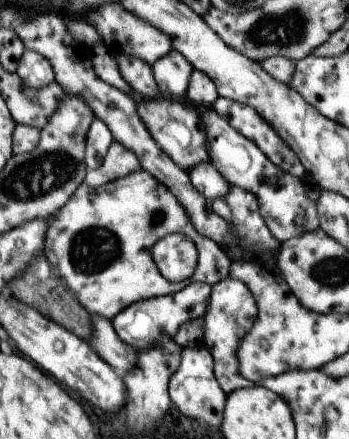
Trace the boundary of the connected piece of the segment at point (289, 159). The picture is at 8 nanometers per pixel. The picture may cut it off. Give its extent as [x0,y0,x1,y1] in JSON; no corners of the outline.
[210,97,306,179]

